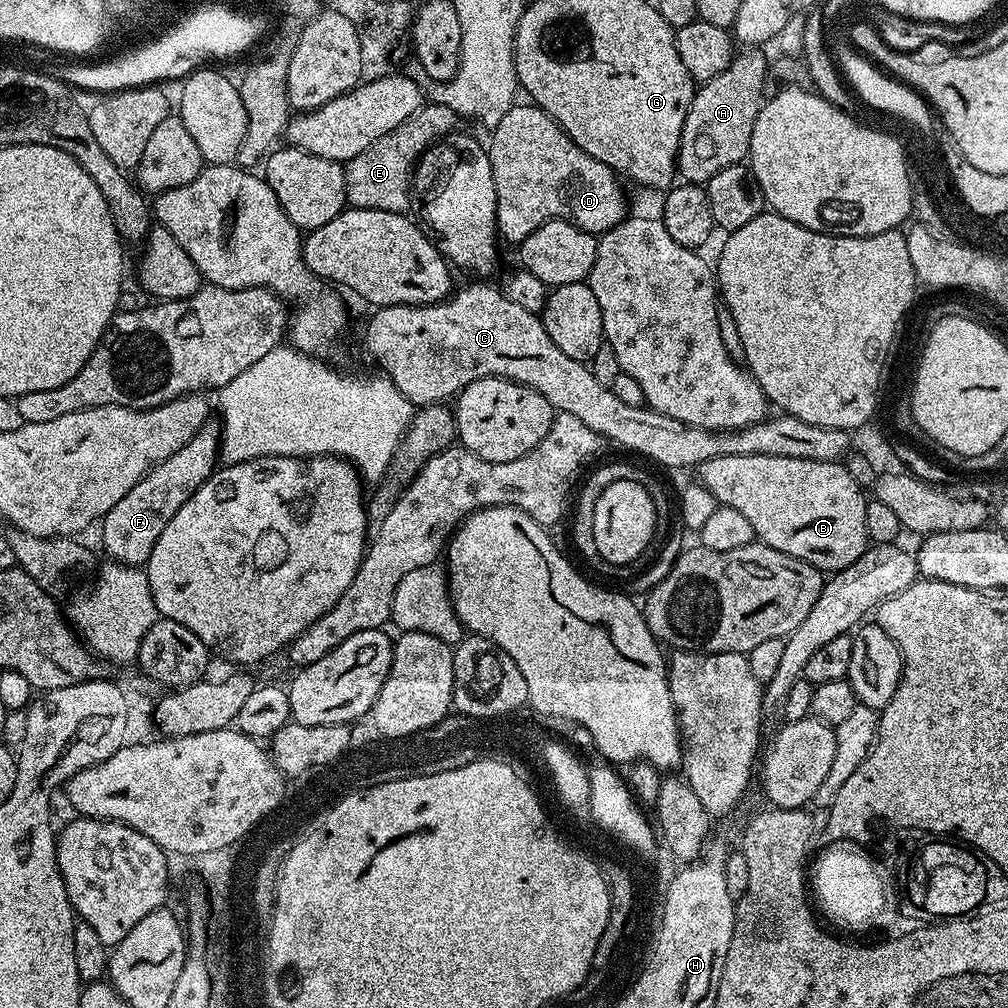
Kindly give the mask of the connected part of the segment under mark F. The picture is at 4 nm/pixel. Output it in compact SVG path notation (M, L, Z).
M209 422L186 442L170 458L158 462L150 468L126 494L126 498L113 506L102 518L100 540L104 543L104 552L116 562L133 566L147 565L154 550L154 542L162 538L162 530L170 526L170 518L182 510L182 506L210 479L218 467L220 454L221 429Z

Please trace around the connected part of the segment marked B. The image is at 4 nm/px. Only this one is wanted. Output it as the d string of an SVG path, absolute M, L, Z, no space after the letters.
M719 456L699 465L699 472L699 483L714 494L717 505L738 510L748 519L750 526L754 526L759 543L819 568L821 573L841 572L846 566L858 562L860 555L869 547L865 489L848 473L843 463L781 456Z

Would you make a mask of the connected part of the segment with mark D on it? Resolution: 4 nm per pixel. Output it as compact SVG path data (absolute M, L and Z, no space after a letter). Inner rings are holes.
M517 102L513 104L512 109L506 114L506 118L502 118L502 122L498 122L495 128L491 129L490 136L492 136L492 141L487 141L486 147L488 149L488 157L490 158L490 166L494 170L496 230L501 241L509 240L512 246L519 246L530 234L534 234L534 230L538 230L538 226L542 226L551 220L569 220L571 224L578 226L582 230L593 234L603 234L609 232L614 226L618 226L626 218L626 213L629 209L627 210L628 204L624 201L624 188L620 185L620 183L622 183L621 177L617 175L610 166L598 162L598 158L586 154L586 150L579 148L578 145L560 129L558 122L554 122L554 118L550 118L550 114L543 112L543 110L536 107L535 104L531 102Z

